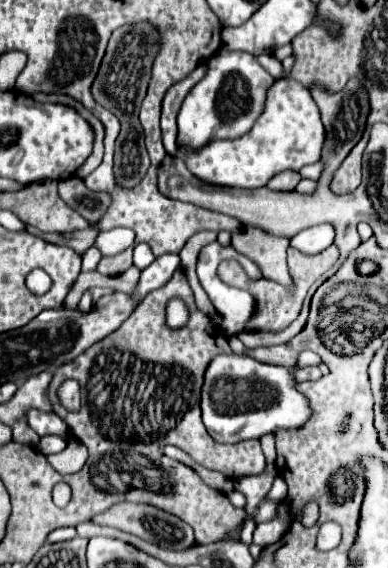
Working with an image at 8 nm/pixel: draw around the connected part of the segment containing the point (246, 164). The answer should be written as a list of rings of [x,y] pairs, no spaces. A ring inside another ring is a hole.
[[[277,79],[265,99],[265,109],[257,117],[249,133],[239,139],[217,139],[203,145],[199,151],[177,147],[177,155],[183,157],[189,171],[209,183],[229,185],[229,187],[263,187],[267,181],[285,169],[299,171],[303,165],[317,163],[321,147],[325,141],[323,123],[319,119],[319,109],[307,87],[295,79]]]

